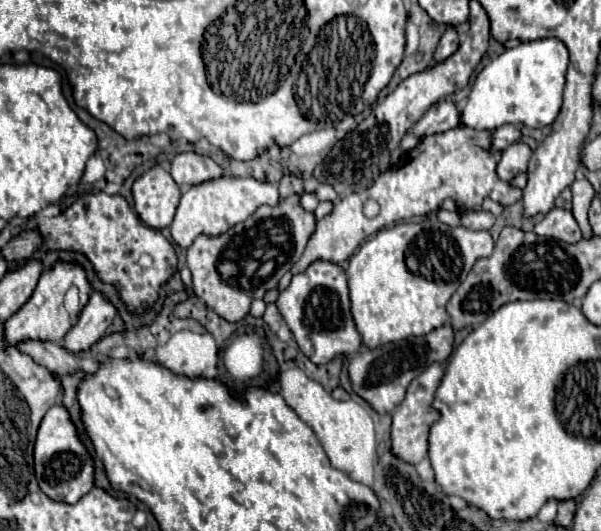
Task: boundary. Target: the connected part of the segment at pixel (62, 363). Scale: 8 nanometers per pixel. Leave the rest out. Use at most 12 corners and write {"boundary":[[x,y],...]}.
{"boundary":[[50,340],[16,348],[52,372],[80,370],[74,356]]}

